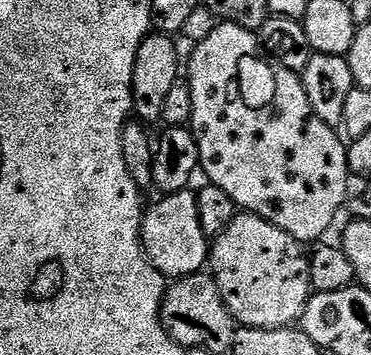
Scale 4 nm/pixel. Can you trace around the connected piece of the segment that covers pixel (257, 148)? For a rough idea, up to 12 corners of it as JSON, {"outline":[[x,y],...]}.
{"outline":[[254,31],[189,62],[200,169],[313,244],[346,205],[342,135]]}

